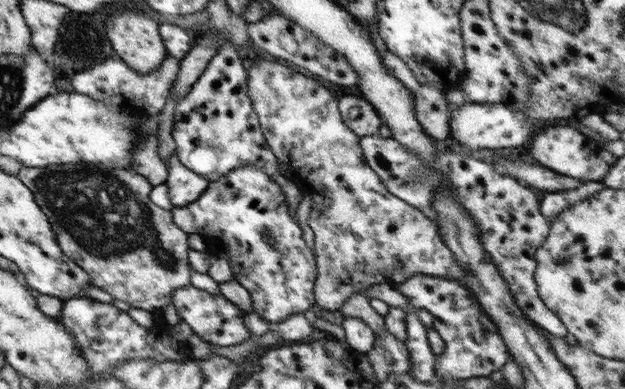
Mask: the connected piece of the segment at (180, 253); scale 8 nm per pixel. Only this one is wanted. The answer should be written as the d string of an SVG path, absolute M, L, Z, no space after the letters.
M83 162L81 164L57 164L57 166L49 166L49 168L33 168L23 167L18 173L21 180L28 184L29 188L33 190L33 194L37 197L41 208L50 216L54 229L58 234L58 238L64 251L73 259L77 261L84 269L89 271L93 277L95 286L104 288L107 292L116 296L119 300L130 302L133 306L139 305L148 311L155 311L159 313L165 306L174 304L174 296L180 288L187 288L193 285L192 276L195 273L195 268L192 265L192 245L190 240L190 233L185 232L179 224L174 220L174 211L163 208L156 202L151 200L152 192L156 188L147 176L129 170L128 168L109 168L105 164L91 164L90 162Z

